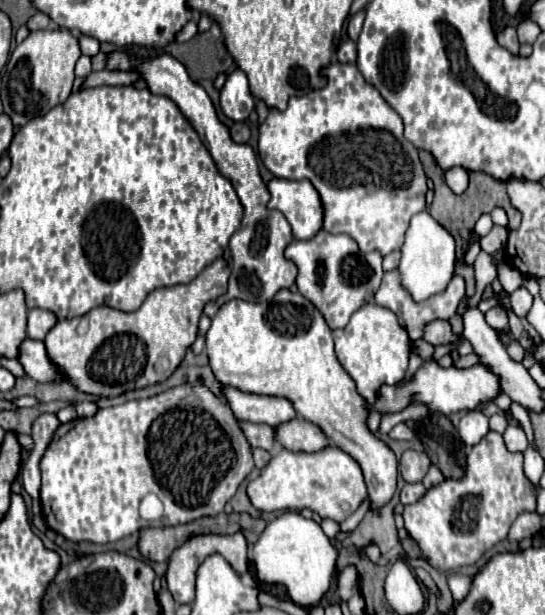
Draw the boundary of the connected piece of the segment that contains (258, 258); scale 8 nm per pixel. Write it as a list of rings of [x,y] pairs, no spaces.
[[[113,52],[107,56],[107,68],[109,70],[139,70],[153,94],[171,98],[179,106],[179,110],[185,114],[185,118],[191,122],[191,126],[199,132],[205,148],[211,152],[211,156],[219,168],[219,172],[231,180],[231,184],[243,204],[241,228],[229,240],[229,248],[233,254],[229,290],[225,296],[209,302],[205,306],[205,314],[209,318],[213,318],[217,314],[217,308],[221,308],[221,304],[227,304],[233,298],[239,298],[245,302],[269,302],[279,290],[291,288],[295,284],[297,268],[293,262],[285,260],[285,256],[283,256],[285,248],[293,240],[291,226],[281,212],[267,208],[269,192],[267,192],[265,182],[259,176],[257,156],[255,156],[253,148],[249,144],[235,144],[231,140],[229,130],[225,124],[219,122],[217,112],[215,112],[207,92],[199,84],[195,84],[189,78],[183,64],[177,62],[175,58],[171,58],[169,54],[161,54],[153,60],[137,60],[123,52]]]

